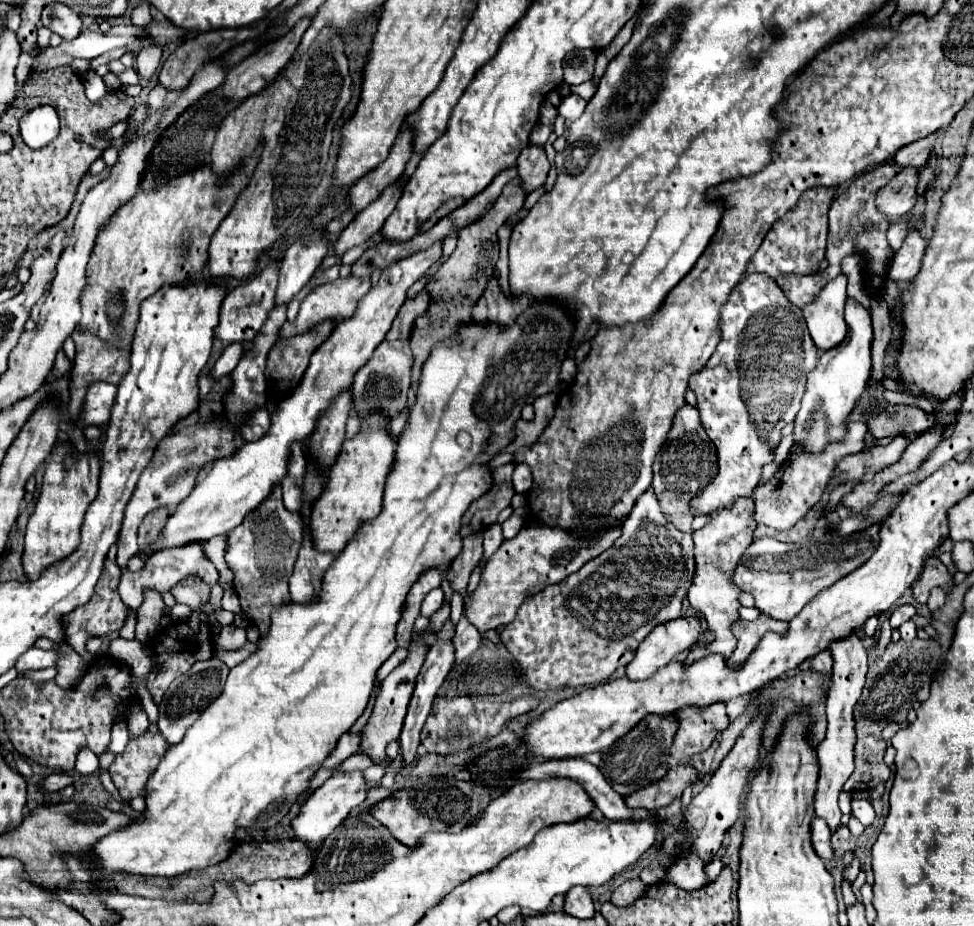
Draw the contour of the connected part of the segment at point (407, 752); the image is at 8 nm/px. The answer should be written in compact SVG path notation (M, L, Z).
M445 621L441 633L437 635L437 643L427 651L427 659L417 675L417 681L415 681L415 691L413 691L413 697L409 701L409 709L407 709L407 717L405 717L405 723L403 723L403 729L401 729L401 735L399 735L399 743L401 743L401 755L403 755L403 763L401 767L397 769L403 769L405 765L413 765L415 761L415 755L417 755L417 747L419 747L419 733L421 733L421 727L427 719L427 715L431 713L431 705L433 705L433 699L437 695L437 689L441 687L441 683L445 681L451 665L453 665L453 645L451 645L451 637L453 637L455 629L449 621Z

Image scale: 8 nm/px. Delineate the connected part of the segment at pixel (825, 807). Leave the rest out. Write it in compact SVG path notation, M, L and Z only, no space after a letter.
M851 633L847 639L837 639L831 643L833 655L833 685L827 695L827 737L817 747L817 761L819 761L819 779L817 791L813 797L813 813L827 821L831 833L837 831L841 811L837 807L837 797L843 783L853 773L853 745L855 745L855 729L853 729L853 707L861 695L865 673L867 673L867 651L861 645L857 633Z

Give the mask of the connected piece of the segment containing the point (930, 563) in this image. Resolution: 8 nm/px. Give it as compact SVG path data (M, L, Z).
M931 557L927 559L921 577L913 583L913 595L917 603L927 603L933 587L949 587L951 583L953 575L947 571L947 567L937 557Z

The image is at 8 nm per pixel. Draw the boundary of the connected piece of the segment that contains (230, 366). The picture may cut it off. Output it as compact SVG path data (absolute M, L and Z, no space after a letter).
M233 343L233 345L229 345L223 353L221 353L221 357L217 359L217 363L213 365L213 369L209 371L209 377L213 379L213 381L219 381L219 379L223 379L225 375L229 375L235 367L237 367L237 363L239 363L239 349L243 349L243 343Z

